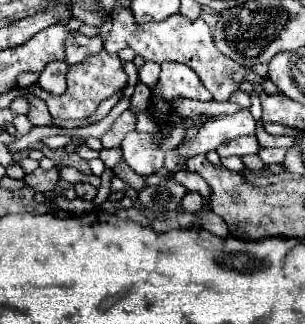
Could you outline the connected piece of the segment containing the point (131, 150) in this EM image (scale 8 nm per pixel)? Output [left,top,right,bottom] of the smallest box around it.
[122,116,208,176]

